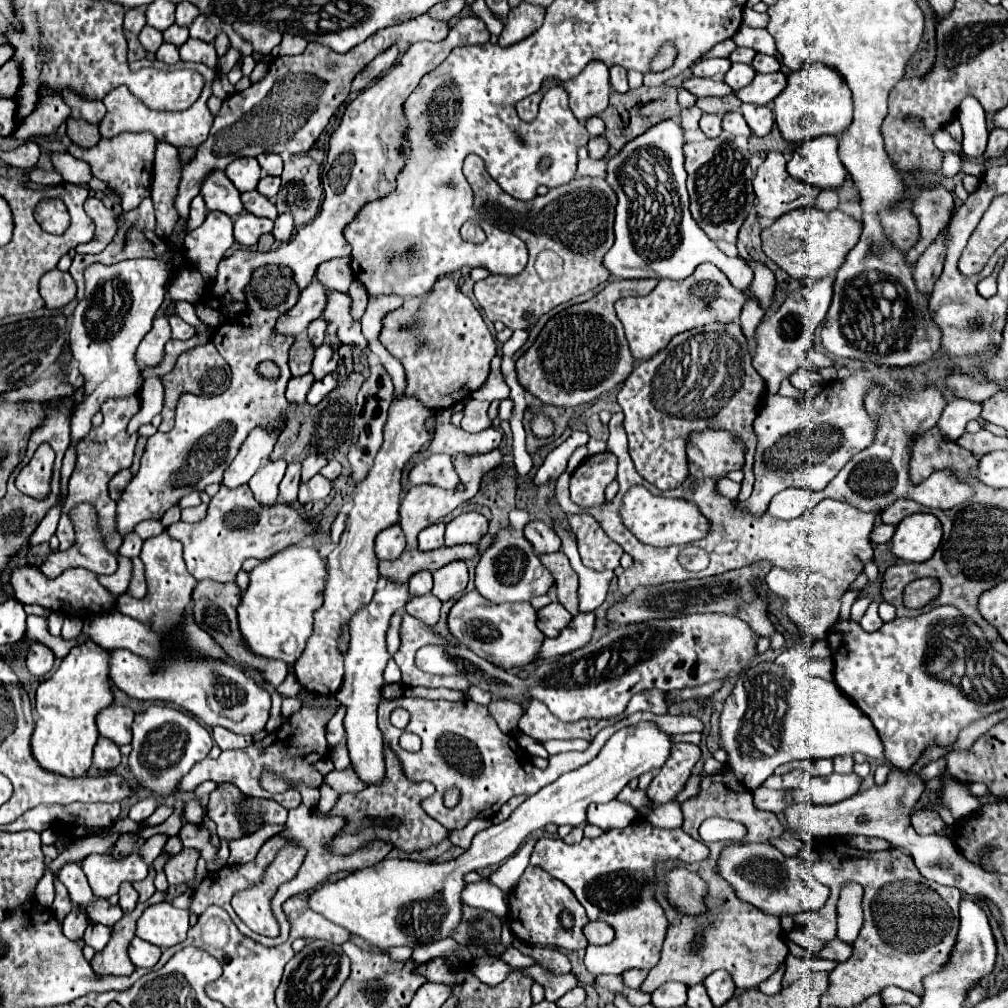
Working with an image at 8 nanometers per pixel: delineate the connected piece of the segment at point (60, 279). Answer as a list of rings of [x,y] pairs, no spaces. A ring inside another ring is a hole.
[[[57,268],[47,272],[41,278],[39,284],[39,294],[45,300],[45,308],[63,308],[65,304],[69,304],[75,298],[75,282],[69,276],[69,272],[59,272]]]

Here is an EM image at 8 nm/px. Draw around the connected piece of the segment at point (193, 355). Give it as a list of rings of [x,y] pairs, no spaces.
[[[211,342],[195,346],[187,352],[183,352],[177,358],[177,364],[173,366],[173,370],[169,374],[165,374],[161,378],[163,386],[165,386],[165,400],[163,400],[163,422],[159,426],[161,432],[169,432],[173,428],[173,418],[175,418],[175,404],[181,392],[191,392],[197,396],[217,396],[223,390],[227,390],[227,386],[231,384],[231,368],[227,366],[227,362],[221,358],[221,354],[215,350],[215,346]]]

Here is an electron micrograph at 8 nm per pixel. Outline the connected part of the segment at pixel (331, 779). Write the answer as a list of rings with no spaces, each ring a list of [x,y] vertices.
[[[351,766],[345,768],[345,770],[341,770],[341,772],[337,772],[337,770],[329,772],[329,774],[325,776],[325,782],[327,782],[333,790],[337,790],[339,794],[359,792],[359,790],[363,790],[363,786],[365,786],[365,784],[357,778],[357,774],[353,772]]]

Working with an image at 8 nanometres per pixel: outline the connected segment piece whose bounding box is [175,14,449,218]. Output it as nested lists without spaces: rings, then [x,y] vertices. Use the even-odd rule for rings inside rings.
[[[427,14],[407,20],[403,24],[395,24],[375,32],[367,42],[355,46],[347,54],[335,54],[327,46],[309,44],[299,56],[279,56],[269,64],[267,76],[251,84],[243,92],[235,92],[227,100],[219,114],[215,116],[211,134],[203,146],[197,146],[195,158],[191,162],[179,160],[181,180],[175,196],[175,210],[179,218],[187,218],[187,210],[191,200],[199,194],[199,186],[211,170],[223,170],[229,162],[241,156],[259,156],[263,152],[307,152],[319,134],[325,130],[331,116],[339,110],[339,106],[347,100],[351,90],[351,80],[383,50],[397,44],[415,44],[421,40],[439,42],[447,36],[449,24],[429,18]]]

